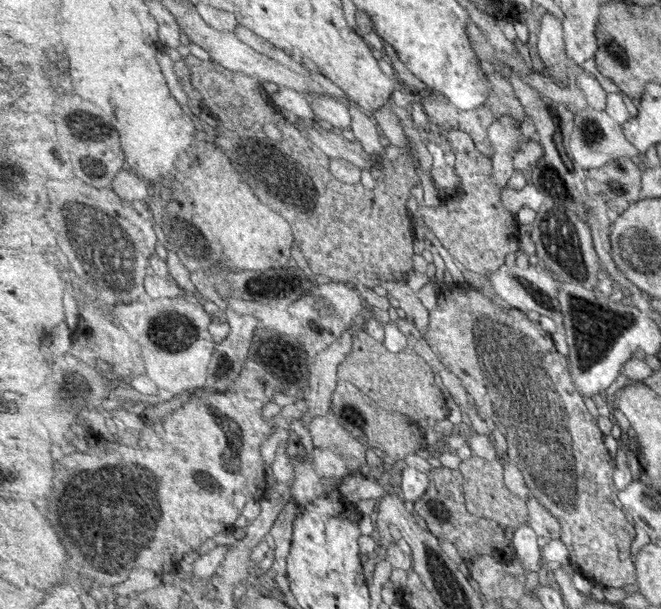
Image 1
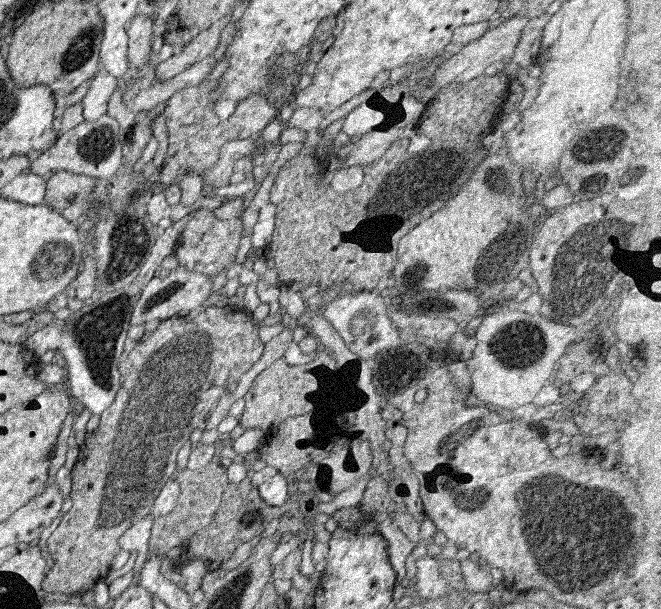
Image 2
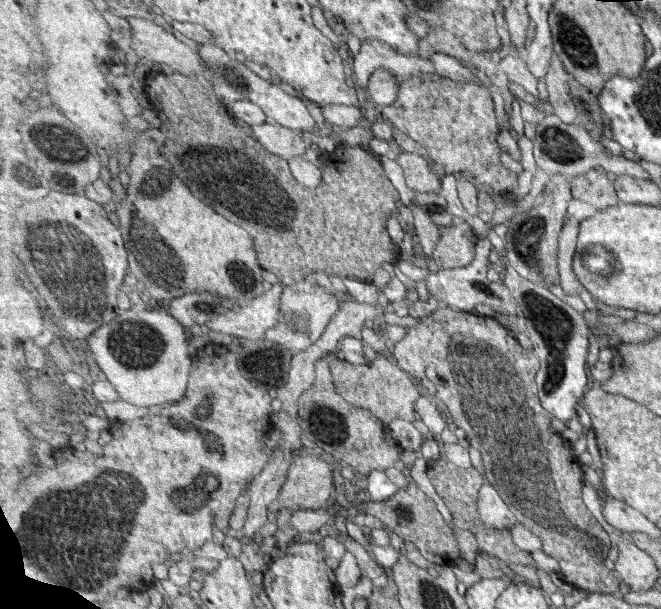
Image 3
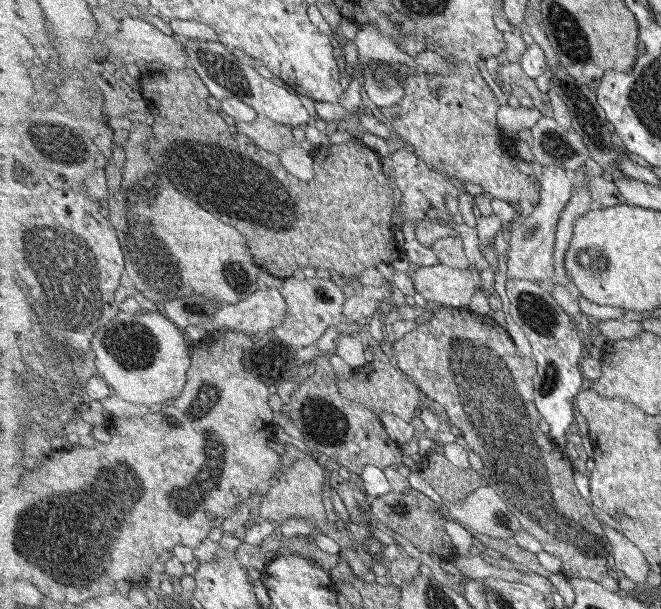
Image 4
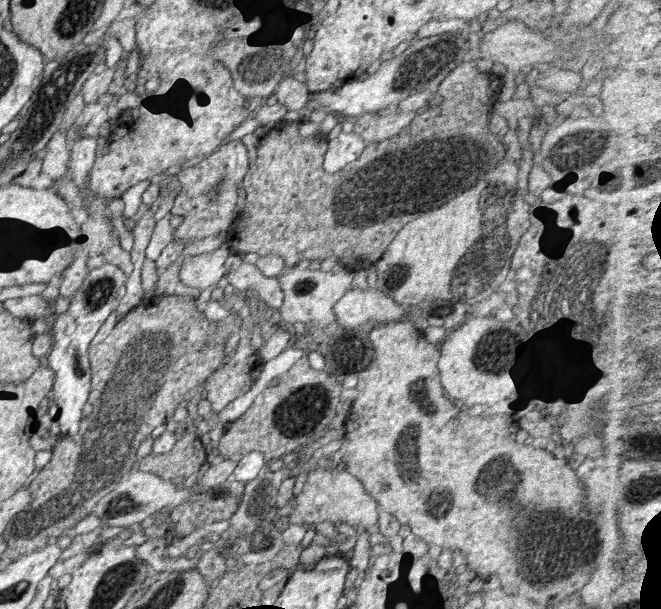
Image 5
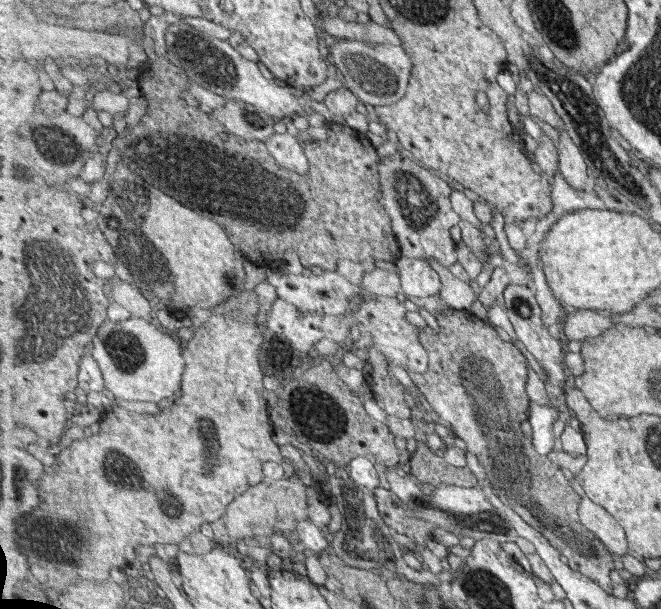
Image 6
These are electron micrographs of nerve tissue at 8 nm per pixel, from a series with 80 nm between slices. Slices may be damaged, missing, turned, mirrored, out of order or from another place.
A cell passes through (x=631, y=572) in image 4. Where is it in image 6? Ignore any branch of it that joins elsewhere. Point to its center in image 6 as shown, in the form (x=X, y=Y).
(x=594, y=517)

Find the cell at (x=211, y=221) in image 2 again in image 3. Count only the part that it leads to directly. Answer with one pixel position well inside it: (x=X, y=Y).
(x=455, y=251)

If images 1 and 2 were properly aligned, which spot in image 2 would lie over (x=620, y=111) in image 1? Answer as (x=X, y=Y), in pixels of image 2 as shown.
(x=66, y=120)

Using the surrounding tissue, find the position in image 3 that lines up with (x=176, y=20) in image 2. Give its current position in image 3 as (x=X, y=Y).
(x=484, y=20)

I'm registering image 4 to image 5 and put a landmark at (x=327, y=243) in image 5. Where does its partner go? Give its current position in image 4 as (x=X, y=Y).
(x=303, y=249)

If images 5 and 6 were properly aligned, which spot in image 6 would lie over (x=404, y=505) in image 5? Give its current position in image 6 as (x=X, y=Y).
(x=212, y=507)

